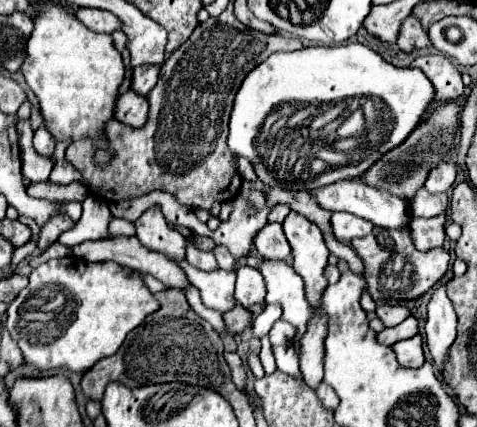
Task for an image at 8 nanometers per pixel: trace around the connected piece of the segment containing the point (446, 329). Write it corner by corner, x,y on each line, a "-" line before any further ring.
442,283
438,289
434,289
430,297
426,319
426,343
440,371
442,363
446,361
446,351
454,339
456,339
456,313
446,295
446,283

